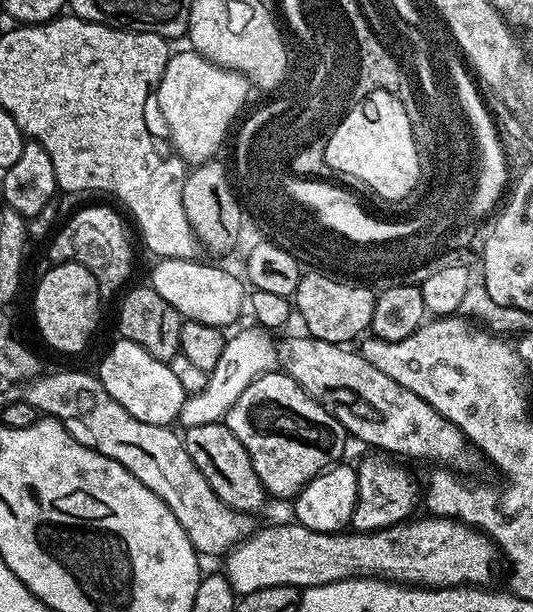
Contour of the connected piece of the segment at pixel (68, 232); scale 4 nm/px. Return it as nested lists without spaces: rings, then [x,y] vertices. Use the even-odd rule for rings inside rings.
[[[92,205],[89,209],[80,209],[60,230],[56,233],[56,238],[52,241],[52,246],[48,249],[49,262],[59,263],[62,261],[76,261],[98,283],[101,294],[108,295],[115,289],[123,290],[129,284],[128,276],[132,273],[132,245],[128,242],[128,229],[124,226],[124,221],[112,209],[107,209],[104,205]]]

